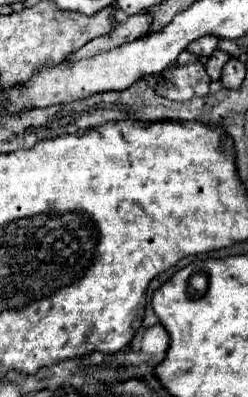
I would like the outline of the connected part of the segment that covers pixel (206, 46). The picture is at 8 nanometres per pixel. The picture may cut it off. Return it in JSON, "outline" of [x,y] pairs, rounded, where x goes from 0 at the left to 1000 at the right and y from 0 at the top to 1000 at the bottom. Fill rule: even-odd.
{"outline":[[[831,88],[831,93],[806,93],[806,98],[774,103],[774,108],[758,113],[758,128],[790,134],[790,139],[806,139],[806,144],[847,144],[847,139],[863,134],[871,113],[879,113],[879,98],[855,93],[855,88]]]}

